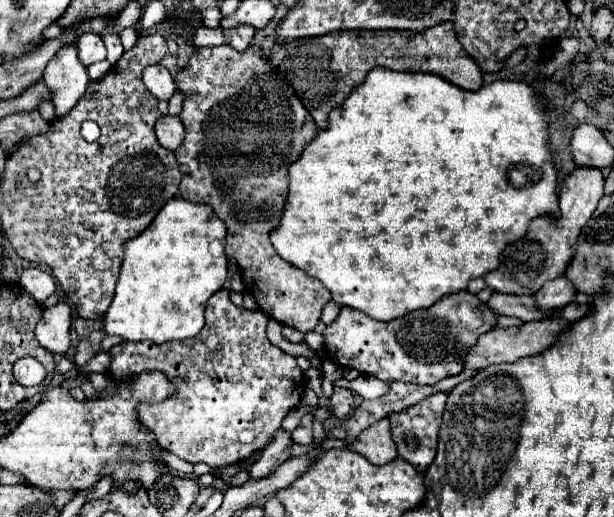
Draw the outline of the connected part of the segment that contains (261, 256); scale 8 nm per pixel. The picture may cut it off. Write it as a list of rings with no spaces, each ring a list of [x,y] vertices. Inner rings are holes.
[[[230,45],[200,47],[190,57],[188,65],[176,75],[176,87],[186,93],[180,113],[186,137],[174,151],[182,171],[182,197],[190,203],[212,207],[214,215],[226,223],[226,257],[238,265],[246,293],[256,299],[258,307],[282,325],[294,327],[302,333],[312,331],[320,321],[322,307],[330,301],[330,291],[318,279],[308,277],[294,265],[280,259],[268,239],[268,233],[272,227],[276,229],[282,215],[288,193],[286,171],[318,131],[314,119],[294,95],[292,87],[288,87],[288,83],[280,79],[276,71],[272,71],[258,45],[250,45],[242,53]]]

